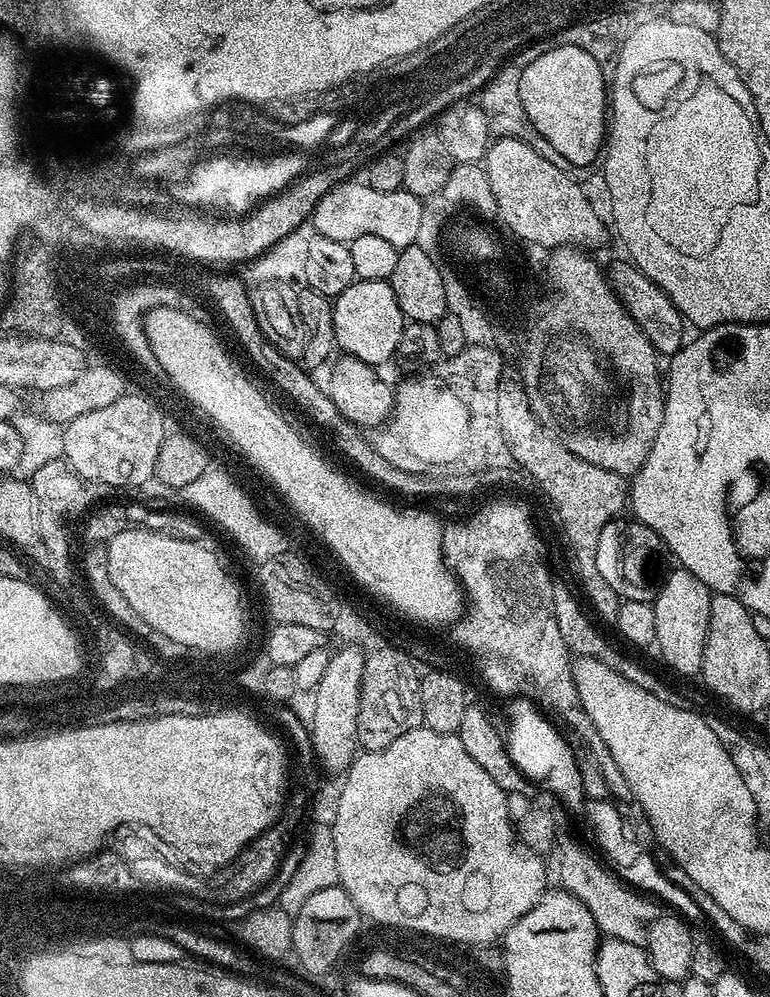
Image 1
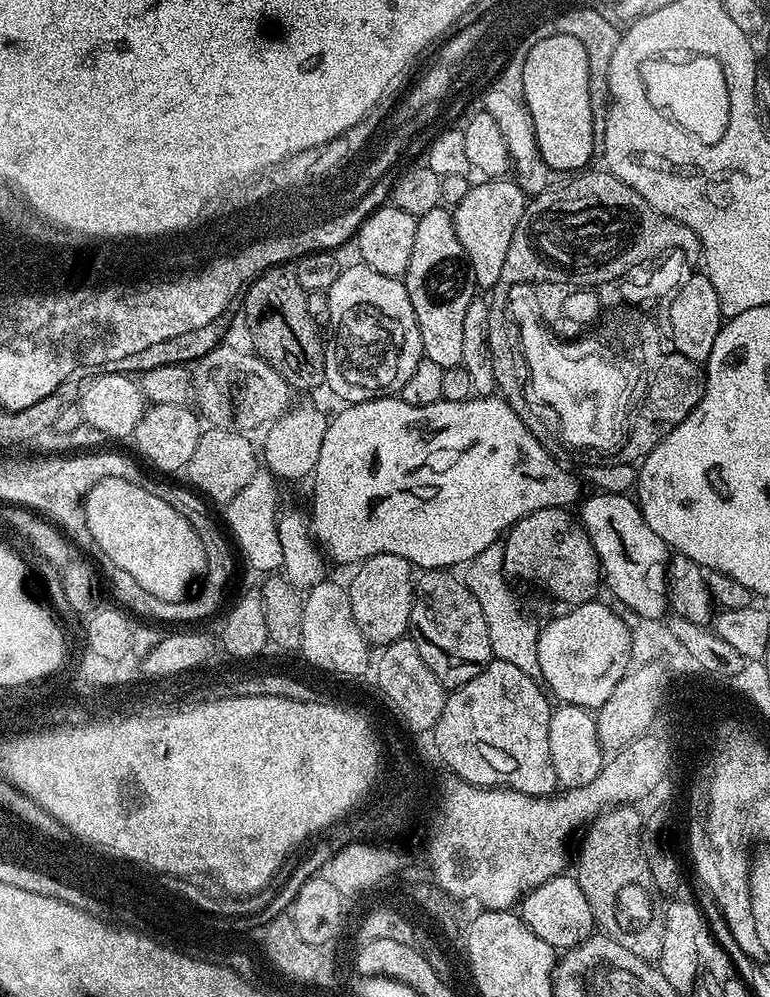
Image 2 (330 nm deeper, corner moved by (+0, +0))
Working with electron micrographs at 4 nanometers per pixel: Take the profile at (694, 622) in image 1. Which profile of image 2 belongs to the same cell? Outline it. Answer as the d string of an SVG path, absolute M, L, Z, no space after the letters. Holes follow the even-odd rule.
M601 492L586 500L579 505L578 519L600 556L602 580L607 591L609 588L633 612L633 617L660 620L669 611L668 545L650 530L639 503L631 495Z

